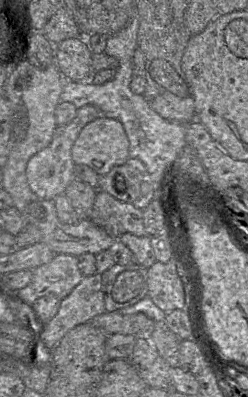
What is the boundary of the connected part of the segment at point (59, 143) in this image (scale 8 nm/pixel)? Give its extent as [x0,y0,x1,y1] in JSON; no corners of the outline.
[26,105,101,200]

